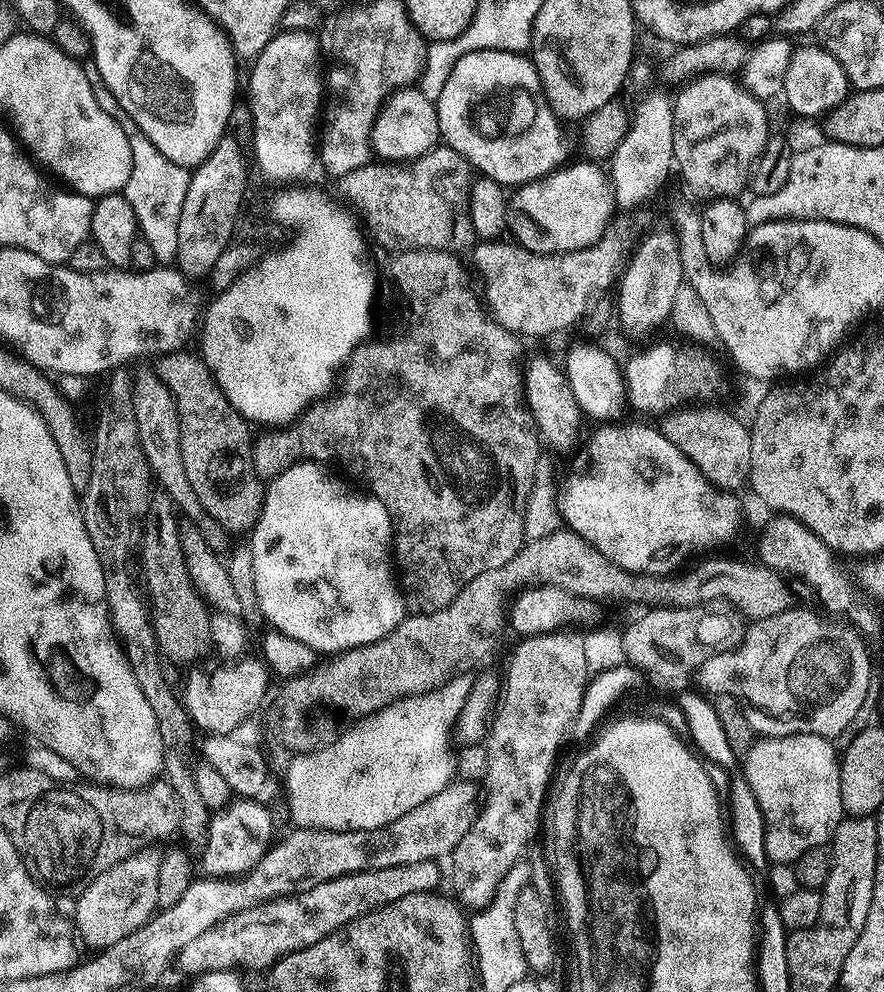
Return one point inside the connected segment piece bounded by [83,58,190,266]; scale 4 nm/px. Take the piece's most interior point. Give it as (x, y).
(156, 188)

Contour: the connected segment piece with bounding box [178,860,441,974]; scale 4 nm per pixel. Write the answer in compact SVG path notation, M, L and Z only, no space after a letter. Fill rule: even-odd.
M427 860L406 866L390 866L386 870L359 872L322 882L322 886L314 886L314 890L306 890L297 896L283 896L259 904L216 924L206 930L206 934L198 934L196 941L180 952L179 963L184 963L185 970L191 974L226 968L267 970L288 952L314 946L314 942L345 928L359 916L398 902L408 894L437 891L441 887L440 867L437 861Z

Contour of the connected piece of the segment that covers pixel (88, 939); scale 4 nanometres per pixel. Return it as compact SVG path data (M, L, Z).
M137 853L131 859L124 859L85 885L79 893L72 922L79 941L92 948L91 951L103 951L120 942L152 919L159 909L159 861L155 855L148 855L152 854Z

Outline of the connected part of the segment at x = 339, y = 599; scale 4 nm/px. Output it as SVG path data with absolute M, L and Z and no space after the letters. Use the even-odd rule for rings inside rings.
M316 462L291 464L286 471L270 481L264 494L264 509L261 510L258 522L250 533L250 545L253 550L254 590L257 592L259 614L261 613L269 620L268 624L273 629L297 639L300 643L305 643L306 646L312 648L313 653L339 654L363 644L373 644L389 636L404 619L406 609L398 576L393 571L394 564L390 559L390 553L394 548L394 533L392 519L386 506L382 506L382 502L371 494L365 494L363 491L355 492L350 485L343 484L338 477L331 476L324 468L327 467Z

